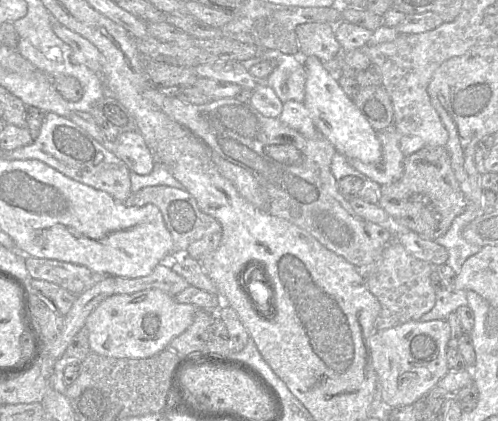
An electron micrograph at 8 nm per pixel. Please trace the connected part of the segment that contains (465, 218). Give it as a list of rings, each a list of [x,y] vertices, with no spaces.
[[[468,208],[458,215],[452,222],[449,230],[435,241],[448,251],[446,264],[449,265],[456,274],[461,271],[464,262],[474,254],[478,253],[482,247],[466,241],[462,235],[463,229],[480,213],[481,208]]]

